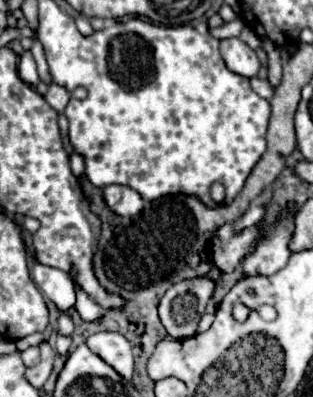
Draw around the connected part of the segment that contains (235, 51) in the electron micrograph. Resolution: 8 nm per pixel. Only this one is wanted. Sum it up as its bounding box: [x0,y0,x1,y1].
[220,38,260,78]

